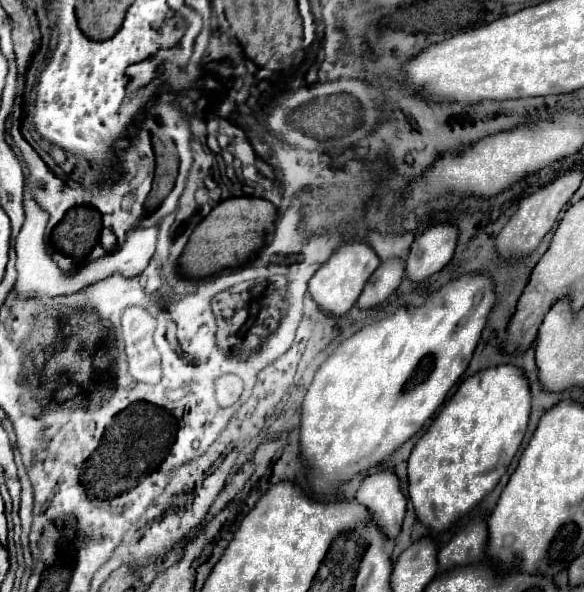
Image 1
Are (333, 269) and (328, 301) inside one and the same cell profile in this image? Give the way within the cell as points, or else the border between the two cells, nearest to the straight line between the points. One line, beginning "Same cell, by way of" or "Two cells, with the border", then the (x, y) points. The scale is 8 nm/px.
Same cell, by way of (326, 295)

